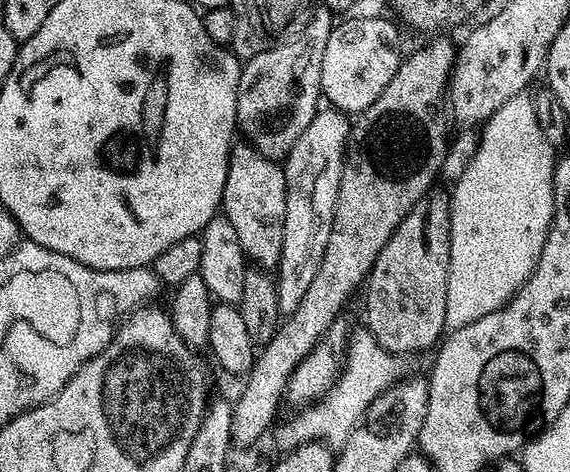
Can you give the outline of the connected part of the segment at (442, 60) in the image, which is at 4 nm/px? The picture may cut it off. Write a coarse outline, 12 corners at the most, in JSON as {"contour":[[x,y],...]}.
{"contour":[[456,44],[353,121],[320,270],[233,401],[246,448],[446,157]]}

